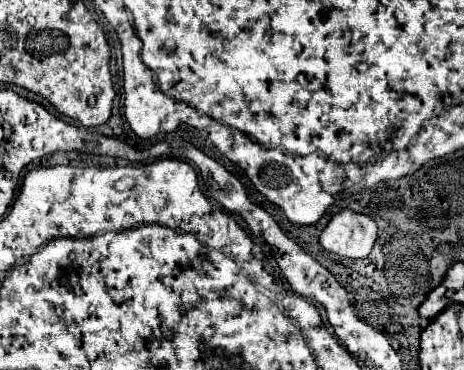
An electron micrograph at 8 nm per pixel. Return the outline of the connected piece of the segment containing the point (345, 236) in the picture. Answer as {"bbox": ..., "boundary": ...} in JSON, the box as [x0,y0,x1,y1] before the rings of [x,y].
{"bbox":[320,210,376,258],"boundary":[[[340,210],[320,234],[320,244],[326,252],[346,258],[366,258],[376,242],[376,222],[354,210]]]}

